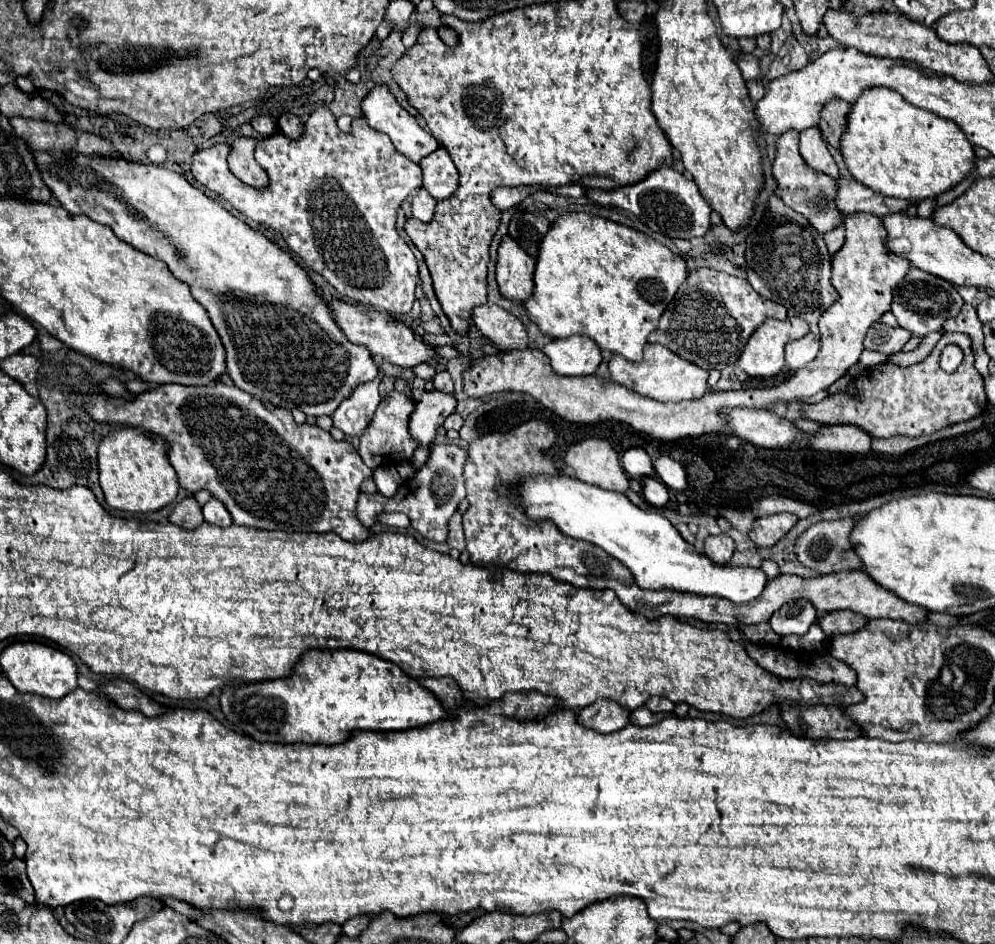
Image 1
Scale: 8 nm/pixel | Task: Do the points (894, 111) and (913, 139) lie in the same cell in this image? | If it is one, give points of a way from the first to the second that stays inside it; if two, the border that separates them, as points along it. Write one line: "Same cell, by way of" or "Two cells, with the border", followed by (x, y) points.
Same cell, by way of (894, 142)

